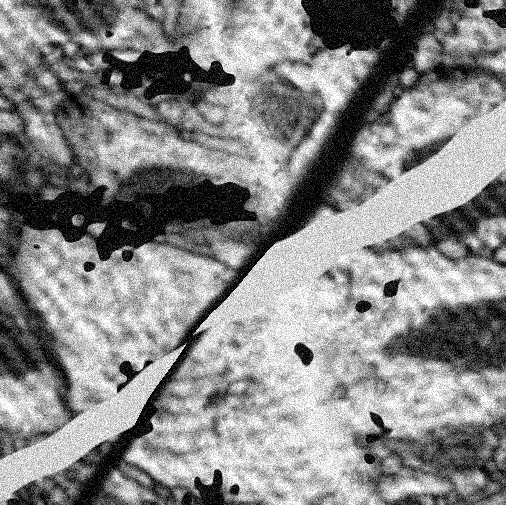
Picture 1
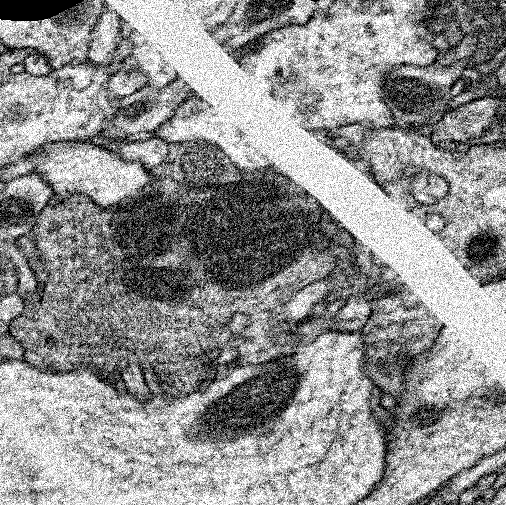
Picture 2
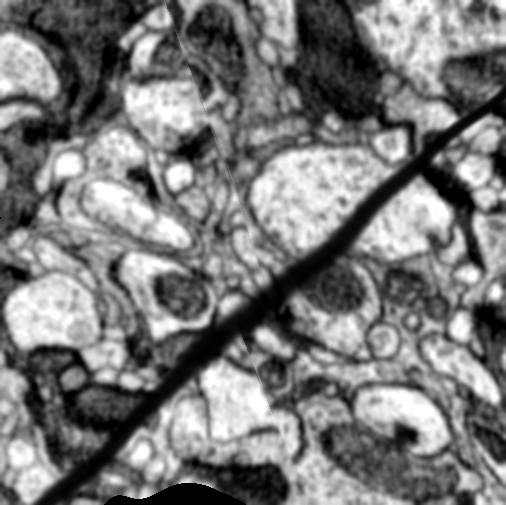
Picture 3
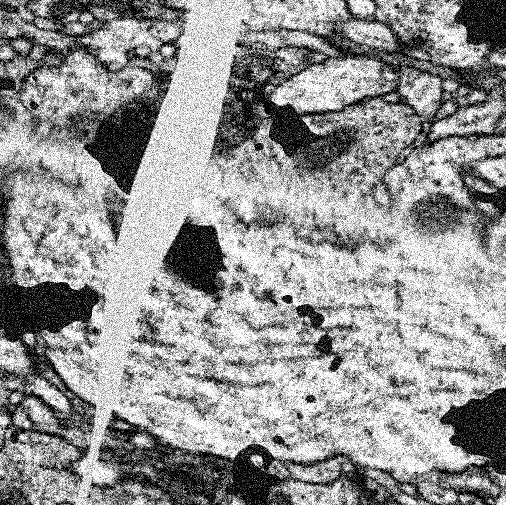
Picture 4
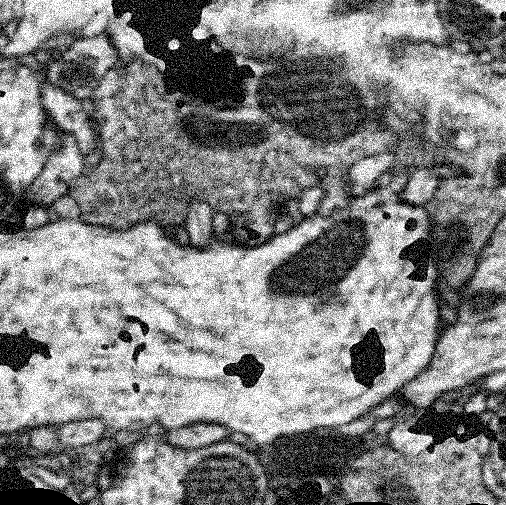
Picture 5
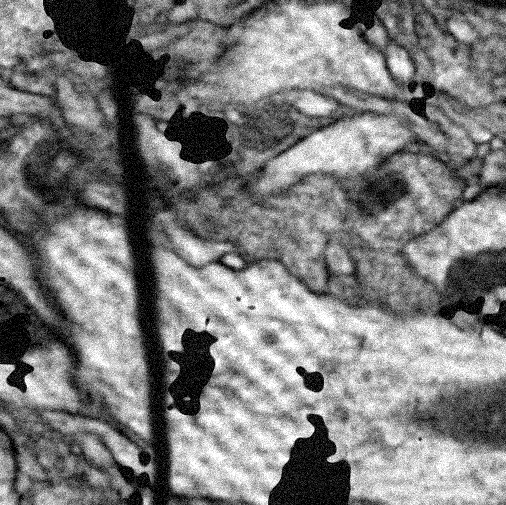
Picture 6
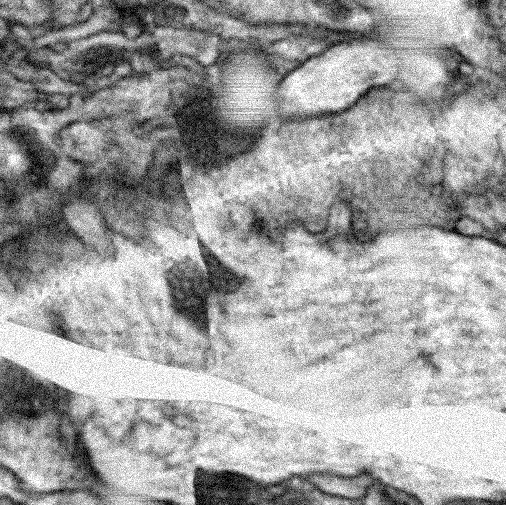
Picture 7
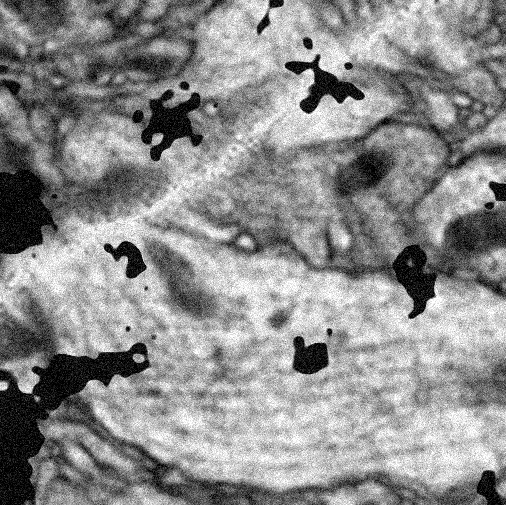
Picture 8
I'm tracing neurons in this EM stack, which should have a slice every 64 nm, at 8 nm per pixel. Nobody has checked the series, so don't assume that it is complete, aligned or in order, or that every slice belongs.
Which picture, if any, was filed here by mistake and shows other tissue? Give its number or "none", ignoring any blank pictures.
3

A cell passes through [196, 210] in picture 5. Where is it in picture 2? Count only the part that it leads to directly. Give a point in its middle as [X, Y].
[133, 379]

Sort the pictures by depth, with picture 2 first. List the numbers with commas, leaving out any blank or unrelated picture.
2, 5, 7, 4, 8, 6, 1

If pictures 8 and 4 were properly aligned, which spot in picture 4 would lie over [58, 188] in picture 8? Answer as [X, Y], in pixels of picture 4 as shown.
[21, 127]

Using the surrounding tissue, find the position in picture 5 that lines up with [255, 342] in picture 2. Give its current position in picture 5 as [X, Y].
[332, 198]

